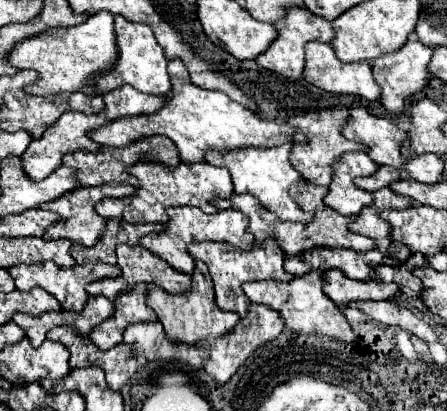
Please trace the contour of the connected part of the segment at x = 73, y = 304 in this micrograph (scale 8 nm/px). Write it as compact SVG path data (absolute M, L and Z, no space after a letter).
M40 262L40 264L18 264L18 266L12 266L10 274L12 278L16 280L16 288L22 290L22 292L30 292L32 288L42 288L46 290L48 294L52 294L64 310L70 310L70 312L82 312L90 294L86 292L86 286L92 282L92 280L102 280L102 278L120 278L120 268L118 266L108 266L108 264L76 264L74 268L60 268L52 262Z

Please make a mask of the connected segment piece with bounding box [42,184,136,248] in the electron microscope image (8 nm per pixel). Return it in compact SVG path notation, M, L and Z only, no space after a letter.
M102 184L102 186L94 186L94 188L80 188L80 192L72 192L72 196L64 196L64 200L52 200L52 204L44 204L44 210L52 210L56 214L62 216L62 222L54 224L54 228L50 228L44 238L52 238L52 240L72 240L78 242L86 248L96 246L96 242L100 242L102 232L106 228L106 218L102 218L96 212L96 204L104 198L126 198L126 196L134 196L136 188L130 184Z

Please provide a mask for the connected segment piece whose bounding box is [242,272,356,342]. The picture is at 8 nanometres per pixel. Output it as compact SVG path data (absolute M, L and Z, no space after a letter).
M308 272L300 278L290 280L288 284L282 282L248 282L242 286L244 294L254 304L264 304L280 314L280 318L286 322L286 326L296 334L320 334L330 336L340 342L356 342L356 336L342 314L342 310L324 294L324 278L322 272Z

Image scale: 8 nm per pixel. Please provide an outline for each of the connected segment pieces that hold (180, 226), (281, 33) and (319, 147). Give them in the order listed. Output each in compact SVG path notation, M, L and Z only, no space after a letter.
M176 206L168 208L168 224L166 230L160 234L148 234L140 242L146 250L166 260L172 268L184 274L194 272L194 258L188 252L188 244L192 242L226 242L236 248L252 248L254 236L248 232L248 216L244 216L240 210L222 210L218 214L204 214L196 206Z
M290 8L288 10L288 16L284 20L278 20L276 24L276 30L278 30L278 40L270 44L270 48L260 54L256 58L256 62L266 68L266 70L272 70L284 78L292 78L292 80L300 80L302 74L304 74L304 66L306 66L306 58L304 58L304 46L308 42L326 42L330 44L334 40L334 28L332 28L332 22L322 18L322 16L316 16L312 14L308 8Z
M334 108L332 112L308 112L304 116L294 116L288 120L292 126L298 126L306 134L304 144L296 144L292 148L292 166L300 172L304 180L308 180L314 186L330 186L332 176L334 176L334 162L340 160L348 152L366 152L362 144L350 142L342 136L342 128L348 122L348 110L346 108Z

